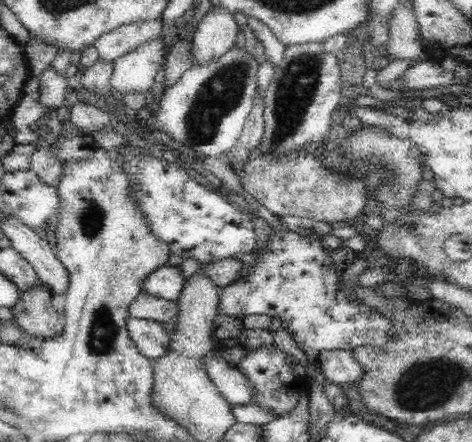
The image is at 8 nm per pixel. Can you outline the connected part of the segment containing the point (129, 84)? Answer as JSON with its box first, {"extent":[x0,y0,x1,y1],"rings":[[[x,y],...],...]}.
{"extent":[110,36,164,96],"rings":[[[161,36],[152,43],[116,58],[110,77],[111,88],[122,96],[149,93],[154,86],[154,76],[163,52],[164,41]]]}

